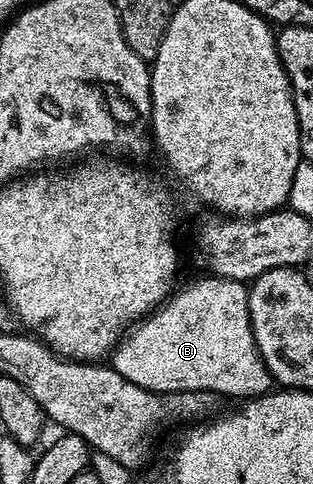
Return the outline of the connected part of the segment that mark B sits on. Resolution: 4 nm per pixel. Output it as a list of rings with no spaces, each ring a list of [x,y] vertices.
[[[207,277],[200,278],[189,286],[181,285],[163,305],[153,310],[134,329],[125,333],[110,356],[110,364],[119,375],[138,387],[157,394],[207,390],[217,396],[229,394],[232,398],[247,400],[258,398],[273,389],[272,377],[254,340],[245,283],[235,282],[232,278]]]

